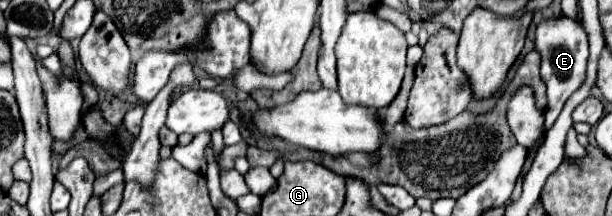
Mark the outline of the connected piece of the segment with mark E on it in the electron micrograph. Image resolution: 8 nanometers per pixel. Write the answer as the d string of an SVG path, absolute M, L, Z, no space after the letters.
M547 19L537 27L535 49L541 53L541 79L547 85L547 109L545 109L545 129L551 129L559 117L565 101L583 85L587 59L589 59L589 41L583 27L569 19Z

